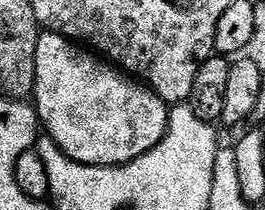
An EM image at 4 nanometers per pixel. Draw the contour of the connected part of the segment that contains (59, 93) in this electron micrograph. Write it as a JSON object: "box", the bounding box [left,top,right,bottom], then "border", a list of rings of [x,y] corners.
{"box":[37,29,169,164],"border":[[[44,29],[40,33],[37,90],[43,93],[43,106],[52,128],[73,149],[83,153],[80,155],[118,164],[149,152],[163,139],[169,102],[154,85],[124,72],[112,62],[98,58],[93,51],[55,30]]]}

